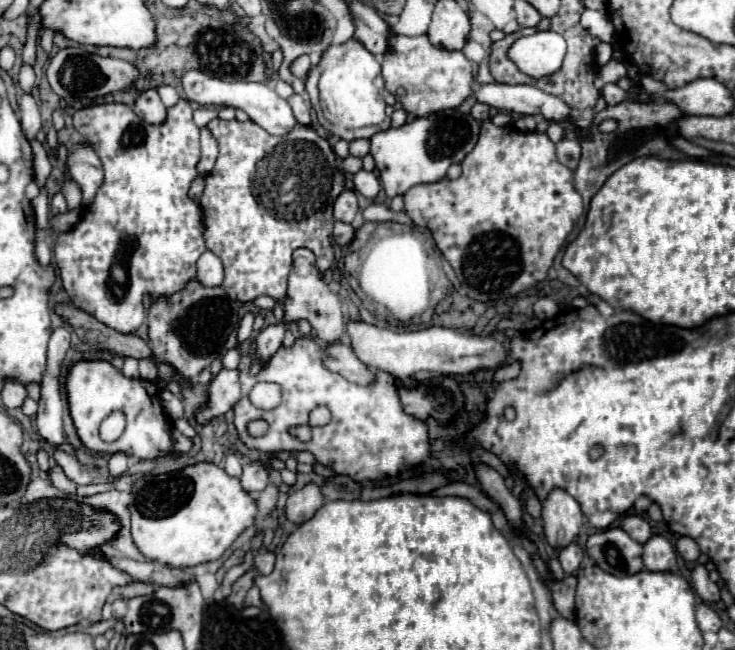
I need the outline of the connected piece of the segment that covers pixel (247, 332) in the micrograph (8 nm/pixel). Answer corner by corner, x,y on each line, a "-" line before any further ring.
247,312
243,318
241,318
241,326
239,326
239,340
247,340
251,336
251,330
253,330
253,314

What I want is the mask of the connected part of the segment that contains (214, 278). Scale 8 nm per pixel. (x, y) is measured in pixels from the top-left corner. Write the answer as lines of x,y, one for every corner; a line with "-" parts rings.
205,250
197,260
197,278
203,286
219,286
223,282
223,266
209,250

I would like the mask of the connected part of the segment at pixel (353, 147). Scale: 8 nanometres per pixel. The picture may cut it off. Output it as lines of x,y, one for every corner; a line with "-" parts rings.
359,138
359,140
351,140
351,142
349,142
349,154
351,154
351,156
363,158
367,152
369,152
369,140

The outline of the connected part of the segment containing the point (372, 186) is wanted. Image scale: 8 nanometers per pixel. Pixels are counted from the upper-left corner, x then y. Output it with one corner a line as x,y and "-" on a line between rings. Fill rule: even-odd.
367,170
357,172
353,182
355,182
355,190
359,190
363,196
367,196
367,198
371,198
371,200
373,200
373,198
379,194
379,190
381,190
381,184
379,184
377,176
375,176
373,172
367,172

